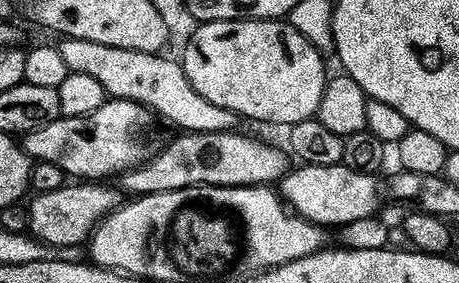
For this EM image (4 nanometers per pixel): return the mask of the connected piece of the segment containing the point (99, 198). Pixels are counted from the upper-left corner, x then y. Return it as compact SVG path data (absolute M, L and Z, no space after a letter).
M68 182L58 190L33 195L28 208L27 231L52 248L75 248L91 237L97 224L122 203L119 187L106 188L102 182Z

